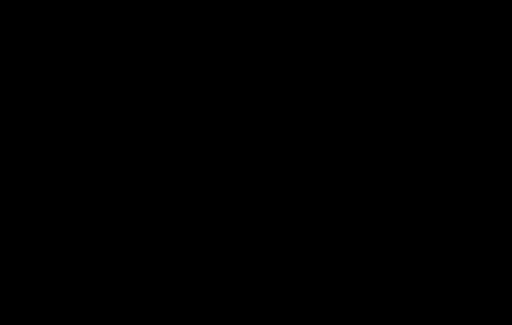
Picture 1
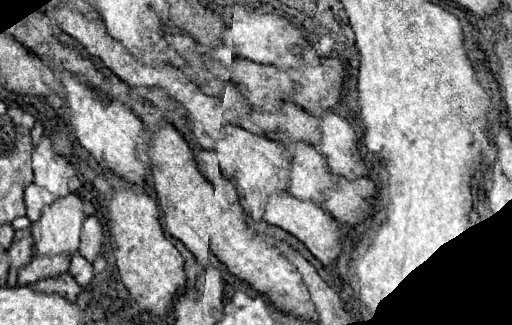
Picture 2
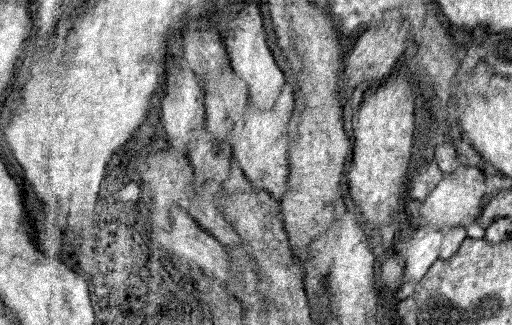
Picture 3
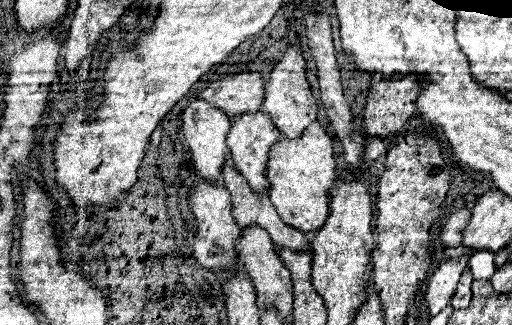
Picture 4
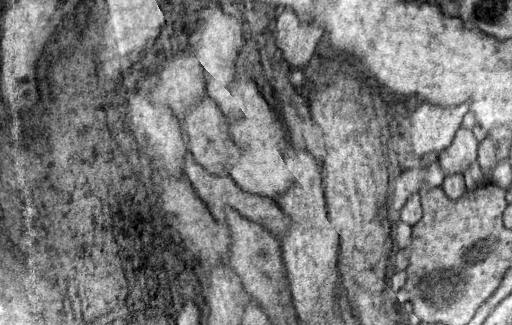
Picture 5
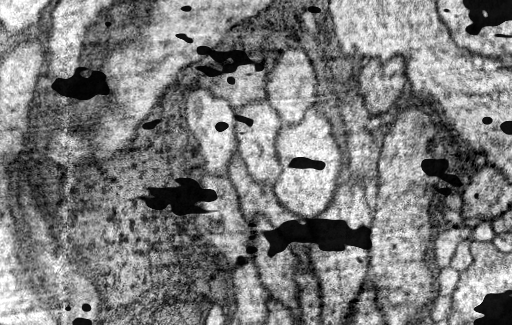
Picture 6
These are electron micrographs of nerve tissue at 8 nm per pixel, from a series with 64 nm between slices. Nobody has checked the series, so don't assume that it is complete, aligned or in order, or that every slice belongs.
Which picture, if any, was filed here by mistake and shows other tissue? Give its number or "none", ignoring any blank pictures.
none

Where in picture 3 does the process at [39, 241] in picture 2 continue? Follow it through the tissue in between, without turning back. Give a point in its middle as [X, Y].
[461, 201]

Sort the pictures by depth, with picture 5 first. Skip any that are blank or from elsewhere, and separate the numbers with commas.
5, 6, 4, 3, 2

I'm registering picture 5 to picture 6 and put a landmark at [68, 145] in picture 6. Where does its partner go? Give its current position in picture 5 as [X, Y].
[21, 164]

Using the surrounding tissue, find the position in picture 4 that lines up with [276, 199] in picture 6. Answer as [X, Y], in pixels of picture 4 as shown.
[277, 218]

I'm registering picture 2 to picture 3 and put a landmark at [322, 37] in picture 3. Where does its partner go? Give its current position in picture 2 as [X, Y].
[256, 270]

